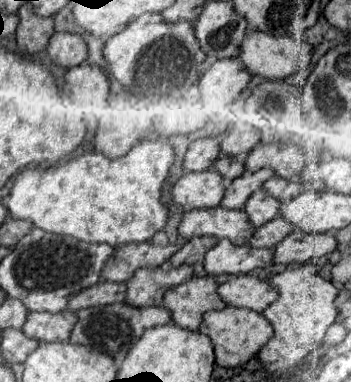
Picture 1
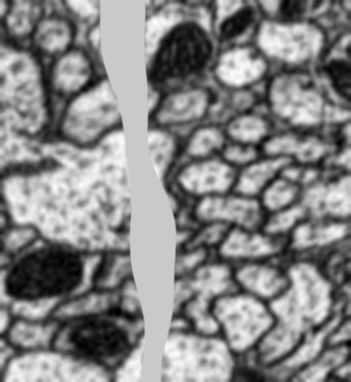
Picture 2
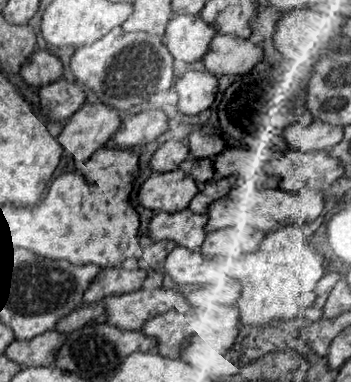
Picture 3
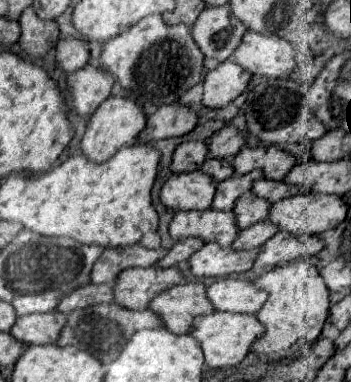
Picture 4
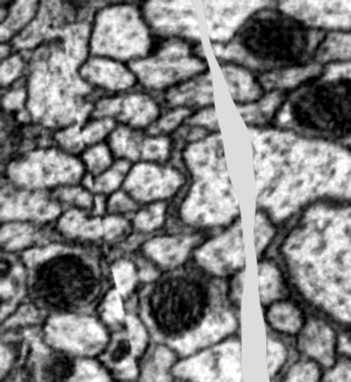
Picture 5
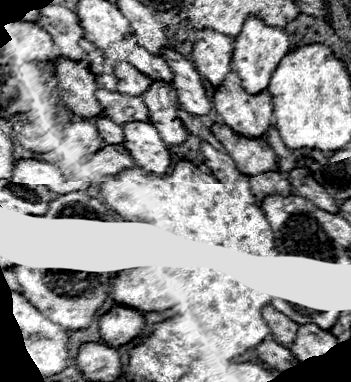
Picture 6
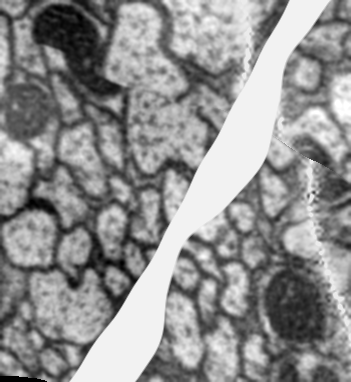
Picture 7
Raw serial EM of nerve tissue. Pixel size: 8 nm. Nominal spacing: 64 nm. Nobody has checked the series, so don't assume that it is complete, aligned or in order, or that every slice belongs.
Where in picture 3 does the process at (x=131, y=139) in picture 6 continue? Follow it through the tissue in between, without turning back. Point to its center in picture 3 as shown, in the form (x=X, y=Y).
(x=168, y=192)

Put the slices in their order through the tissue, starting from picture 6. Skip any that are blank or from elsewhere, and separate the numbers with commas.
6, 2, 1, 4, 5, 7, 3

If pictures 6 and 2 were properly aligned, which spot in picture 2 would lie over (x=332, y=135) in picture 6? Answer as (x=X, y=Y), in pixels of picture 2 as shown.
(x=135, y=375)

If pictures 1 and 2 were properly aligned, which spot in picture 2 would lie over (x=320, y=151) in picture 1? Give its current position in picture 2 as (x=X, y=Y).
(x=336, y=143)

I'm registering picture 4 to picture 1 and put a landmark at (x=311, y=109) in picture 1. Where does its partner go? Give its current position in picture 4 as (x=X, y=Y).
(x=318, y=107)

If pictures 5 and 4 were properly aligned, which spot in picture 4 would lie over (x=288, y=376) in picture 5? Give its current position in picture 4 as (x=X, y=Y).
(x=60, y=1)

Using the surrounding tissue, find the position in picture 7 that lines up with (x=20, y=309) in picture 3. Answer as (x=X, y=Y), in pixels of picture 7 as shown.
(x=40, y=23)

